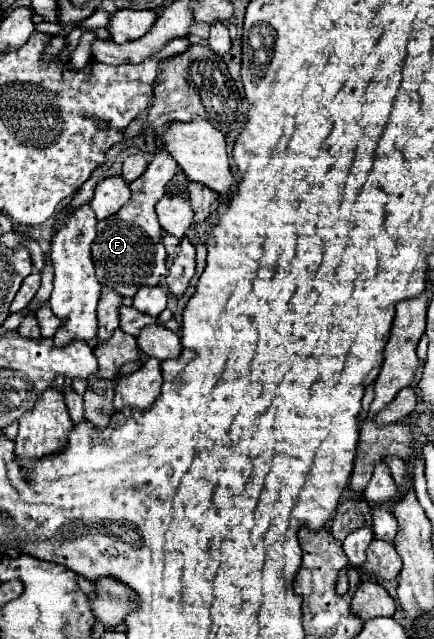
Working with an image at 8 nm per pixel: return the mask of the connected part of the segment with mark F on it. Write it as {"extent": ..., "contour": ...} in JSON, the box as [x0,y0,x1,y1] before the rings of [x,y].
{"extent":[92,144,178,298],"contour":[[[158,144],[152,154],[152,162],[144,174],[130,184],[132,198],[128,204],[114,214],[106,226],[98,222],[98,234],[92,244],[92,260],[96,268],[96,278],[102,286],[116,290],[124,298],[132,298],[142,286],[158,286],[166,276],[166,250],[162,240],[162,226],[156,216],[156,204],[164,196],[166,182],[176,174],[178,164],[168,154],[168,150]]]}

